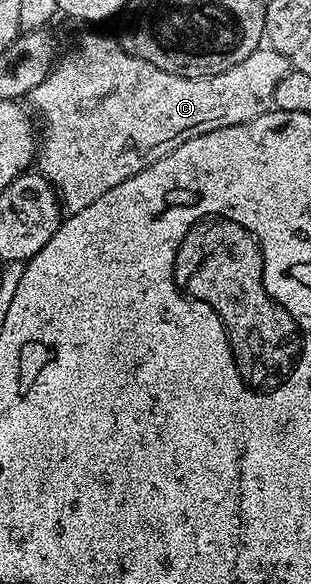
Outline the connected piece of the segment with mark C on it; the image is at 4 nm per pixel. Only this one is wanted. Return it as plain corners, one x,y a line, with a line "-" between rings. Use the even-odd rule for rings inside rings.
103,33
81,34
75,49
65,53
56,60
49,75
33,87
29,102
37,117
39,112
41,122
41,172
61,194
68,214
85,211
85,207
101,199
105,191
117,187
117,183
125,183
125,179
133,179
137,171
145,171
157,163
157,159
181,147
181,143
221,127
249,123
249,119
268,112
275,100
277,83
292,70
281,51
260,47
232,69
208,73
206,77
182,77
126,53
114,36
106,37

